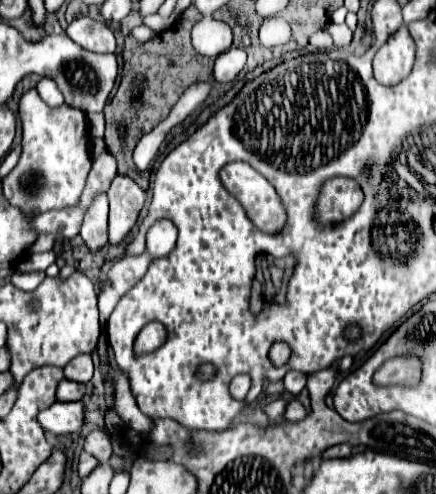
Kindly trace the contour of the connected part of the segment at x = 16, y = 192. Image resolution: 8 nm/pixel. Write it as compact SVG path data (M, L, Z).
M27 90L19 102L19 118L23 126L21 158L3 180L3 196L25 214L77 206L91 170L91 138L85 114L67 104L49 108L37 90Z

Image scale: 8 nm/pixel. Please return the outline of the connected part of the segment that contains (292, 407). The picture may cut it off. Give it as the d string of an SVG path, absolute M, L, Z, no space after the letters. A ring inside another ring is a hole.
M293 398L293 400L287 404L285 418L289 418L289 422L303 420L303 418L305 418L305 414L307 414L307 410L305 410L305 406L303 406L303 404L301 404L297 398Z

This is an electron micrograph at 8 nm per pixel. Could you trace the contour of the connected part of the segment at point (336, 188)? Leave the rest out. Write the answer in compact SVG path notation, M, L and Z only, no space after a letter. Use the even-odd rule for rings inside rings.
M351 178L327 180L317 202L317 216L321 222L341 222L353 216L353 212L357 212L361 200L363 192L355 180Z

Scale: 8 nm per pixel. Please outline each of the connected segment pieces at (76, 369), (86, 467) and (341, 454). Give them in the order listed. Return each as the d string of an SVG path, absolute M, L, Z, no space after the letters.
M81 354L81 356L75 356L65 368L65 378L67 380L73 380L73 382L79 382L79 384L87 384L93 376L93 360L89 354Z
M81 452L81 460L79 460L79 466L77 466L77 470L79 470L79 478L85 478L95 466L97 466L99 462L97 462L97 458L93 458L89 452Z
M337 444L323 452L323 458L347 458L351 456L351 444Z

